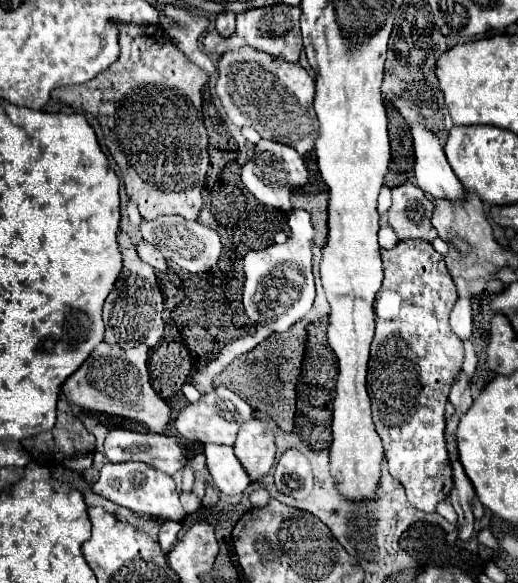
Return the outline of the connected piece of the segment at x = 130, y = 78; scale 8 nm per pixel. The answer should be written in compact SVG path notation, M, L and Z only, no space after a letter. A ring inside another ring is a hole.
M121 25L119 45L121 55L107 71L99 73L87 83L53 89L51 97L79 111L91 111L97 117L99 125L103 127L107 149L125 181L127 195L139 207L143 221L153 221L161 215L171 213L181 215L189 221L197 221L201 211L201 189L205 185L205 175L209 167L207 133L201 113L201 87L209 81L209 75L195 63L191 63L173 43L169 43L163 37L163 29L159 25L143 29L133 25Z

